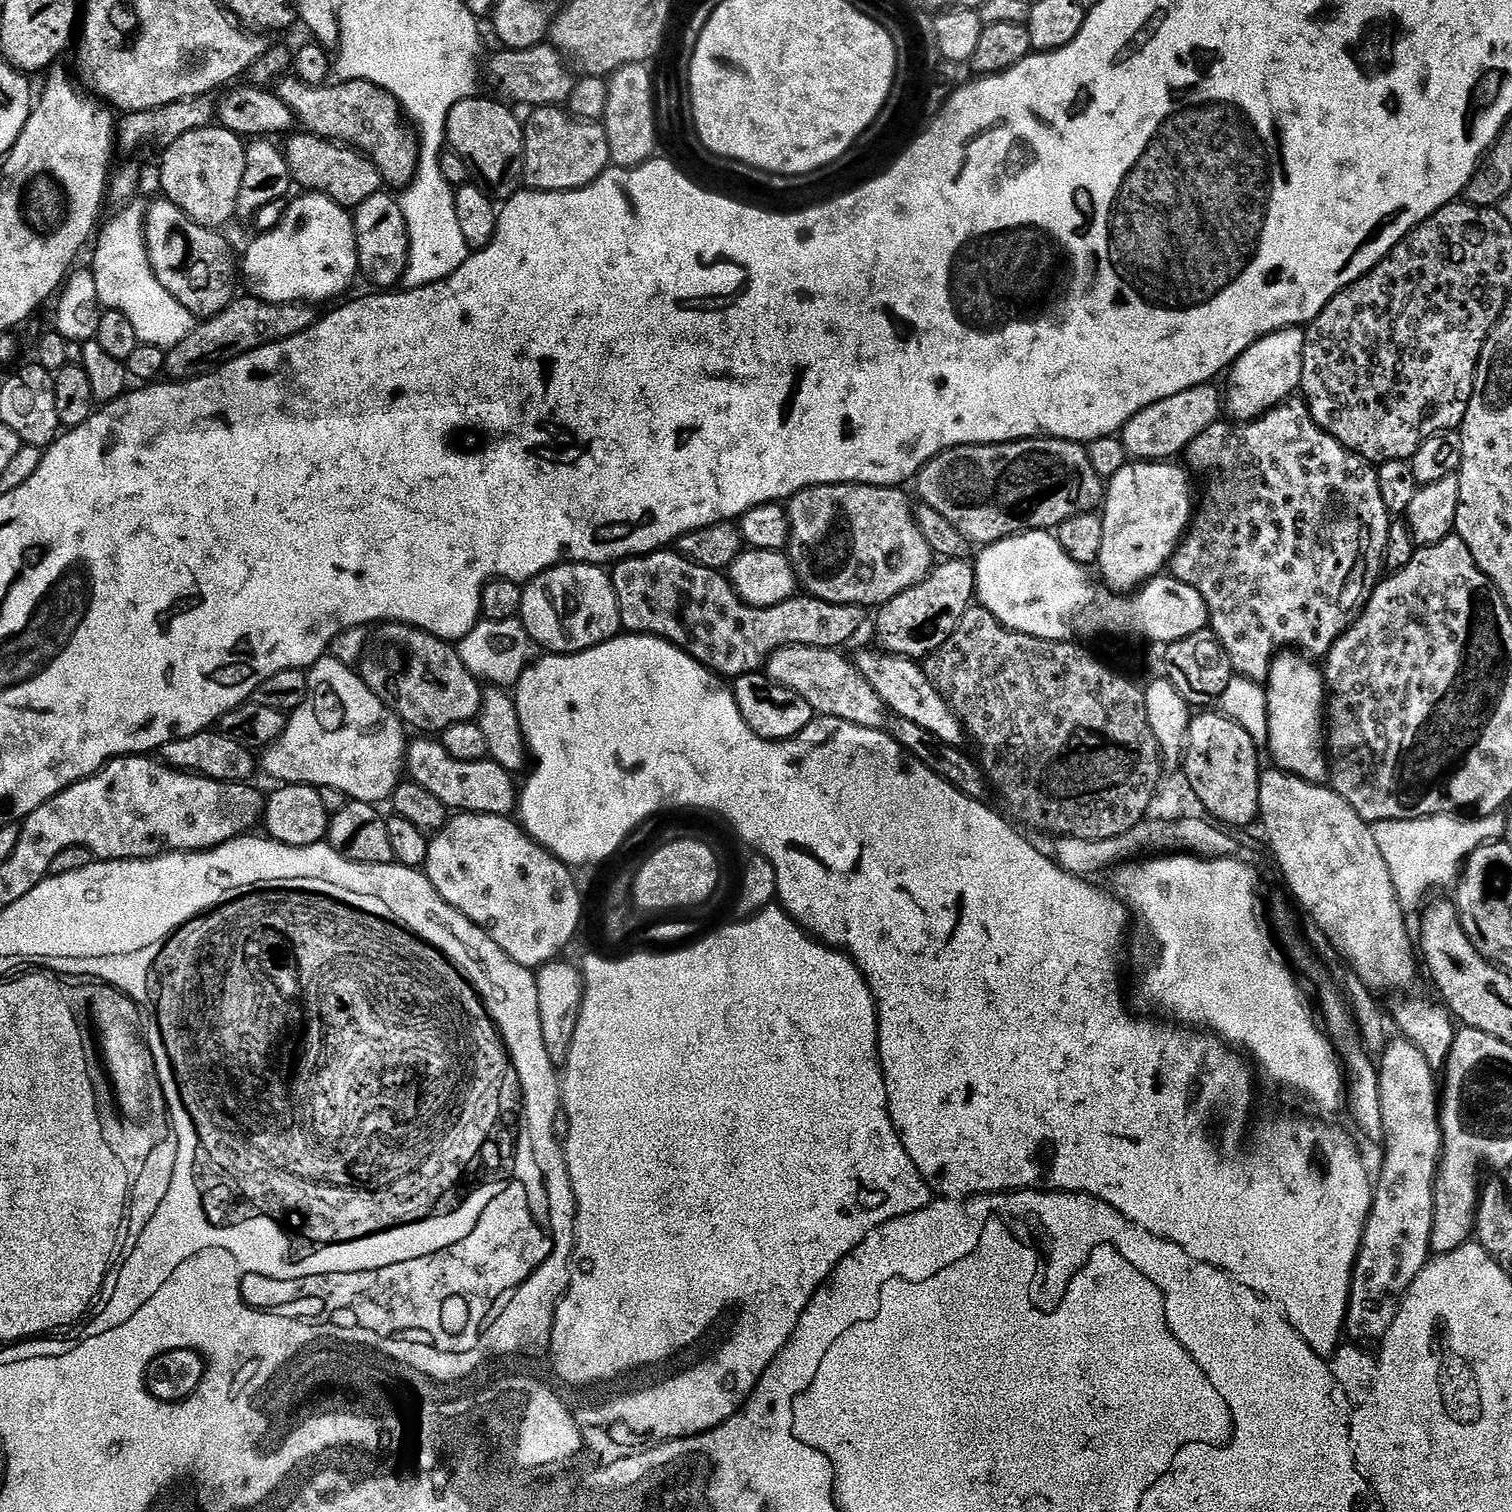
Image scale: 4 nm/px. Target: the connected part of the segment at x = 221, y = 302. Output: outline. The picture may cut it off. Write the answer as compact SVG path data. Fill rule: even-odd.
M172 208L170 214L176 225L168 232L168 241L149 239L148 257L152 273L190 310L197 318L216 316L226 305L231 304L238 284L238 256L232 253L223 231L198 226L182 210Z

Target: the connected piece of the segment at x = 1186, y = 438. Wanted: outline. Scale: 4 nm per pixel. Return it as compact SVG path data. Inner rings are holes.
M1211 383L1182 390L1165 400L1146 406L1131 416L1122 429L1122 441L1127 455L1136 462L1168 462L1176 455L1187 453L1190 442L1198 438L1222 416L1222 392ZM1221 412L1221 416L1220 416Z

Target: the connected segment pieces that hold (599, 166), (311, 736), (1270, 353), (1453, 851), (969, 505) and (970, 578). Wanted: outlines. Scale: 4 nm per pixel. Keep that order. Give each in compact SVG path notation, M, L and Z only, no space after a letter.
M540 106L532 113L532 117L523 121L524 126L524 174L522 177L523 183L527 185L529 189L538 192L573 192L575 188L584 188L588 184L592 184L599 176L608 171L610 167L610 147L607 145L607 132L604 129L603 123L589 122L581 120L567 111L561 110L556 106Z
M328 654L307 669L308 693L302 702L287 717L284 732L273 744L263 749L258 764L268 776L285 784L308 784L314 789L333 788L336 792L348 796L349 801L362 804L379 805L380 800L387 801L396 785L401 783L406 768L405 725L399 716L389 714L388 707L380 701L366 686L359 671L349 665L338 662Z
M1298 327L1261 336L1230 365L1228 392L1226 388L1227 415L1229 412L1237 416L1235 419L1240 422L1257 419L1277 404L1284 403L1299 389L1304 373L1304 334L1305 329Z
M1449 814L1427 816L1421 820L1383 820L1371 825L1371 830L1378 850L1382 850L1382 858L1386 858L1386 870L1390 870L1390 882L1394 882L1396 896L1405 909L1412 910L1421 907L1420 899L1427 894L1428 888L1455 885L1464 861L1474 849L1503 837L1504 816L1461 818Z
M1033 438L1030 440L1011 440L1008 444L959 444L957 448L947 448L945 452L940 452L929 464L924 465L918 473L920 480L920 497L923 503L930 505L942 518L946 518L955 528L963 534L965 540L976 546L987 546L1004 540L1007 536L1015 536L1017 532L1027 532L1029 530L1055 530L1059 528L1066 518L1074 518L1083 512L1090 512L1099 509L1106 495L1106 484L1098 475L1091 460L1088 457L1088 448L1083 443L1075 440L1057 440L1055 438Z
M948 558L937 563L921 584L916 584L910 590L898 594L877 611L880 612L876 616L876 636L880 639L879 647L885 652L894 653L895 656L907 656L909 658L931 656L956 631L956 627L960 625L960 620L966 614L966 610L973 607L975 595L976 569L967 559Z

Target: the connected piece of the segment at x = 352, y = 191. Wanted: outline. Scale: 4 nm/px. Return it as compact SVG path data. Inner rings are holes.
M296 135L287 137L288 144L283 145L283 150L292 171L293 181L299 187L300 184L304 187L301 189L322 192L326 196L331 196L332 200L342 207L355 210L362 202L366 202L366 198L378 194L385 187L378 166L374 166L371 158L365 156L359 148L327 140L322 136Z

